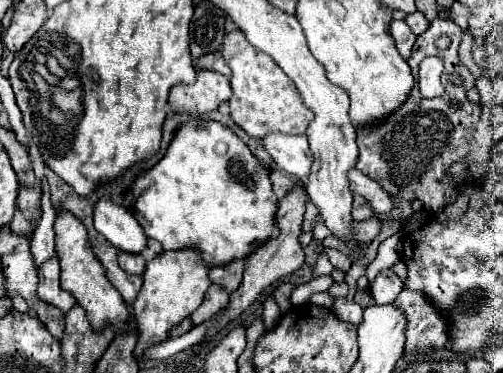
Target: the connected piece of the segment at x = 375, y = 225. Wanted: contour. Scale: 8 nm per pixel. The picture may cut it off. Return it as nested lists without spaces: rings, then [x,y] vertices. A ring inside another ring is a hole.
[[[374,217],[366,221],[354,222],[352,229],[356,233],[356,239],[361,243],[372,241],[379,233],[383,220]]]

